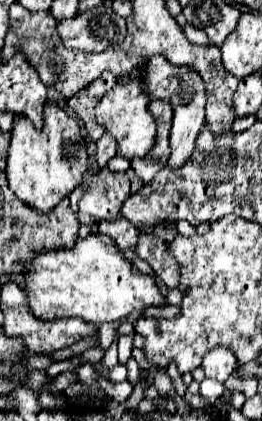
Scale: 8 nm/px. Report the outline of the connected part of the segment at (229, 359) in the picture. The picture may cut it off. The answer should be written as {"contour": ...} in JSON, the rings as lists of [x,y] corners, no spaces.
{"contour":[[[214,348],[206,354],[202,368],[208,378],[214,378],[218,382],[226,382],[226,378],[234,372],[236,364],[238,364],[238,360],[234,358],[234,354],[228,348]]]}

